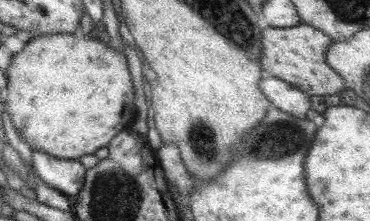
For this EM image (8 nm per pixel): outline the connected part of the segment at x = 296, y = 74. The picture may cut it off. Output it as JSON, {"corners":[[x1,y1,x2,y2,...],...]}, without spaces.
{"corners":[[304,22,301,24,302,26,290,28,266,28,262,32,262,68,268,70,272,76,278,76,288,84,293,84,302,92,309,93,310,96,338,94,344,88,344,80,328,63,326,56,326,51,333,44,332,38,313,25,306,26]]}

